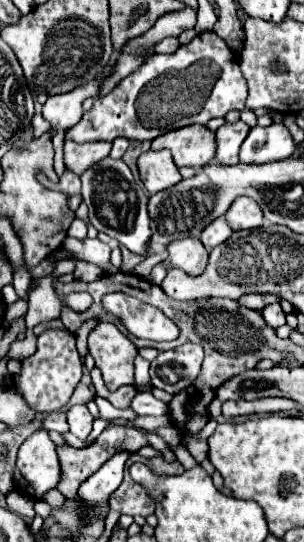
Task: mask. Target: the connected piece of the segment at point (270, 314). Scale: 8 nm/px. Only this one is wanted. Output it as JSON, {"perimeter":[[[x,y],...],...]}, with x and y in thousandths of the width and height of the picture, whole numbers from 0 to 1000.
{"perimeter":[[[895,559],[895,563],[868,566],[855,577],[862,577],[862,589],[875,592],[875,600],[888,600],[895,607],[908,607],[908,603],[921,603],[921,600],[941,596],[941,589],[934,589],[941,577],[921,570],[914,559]]]}

